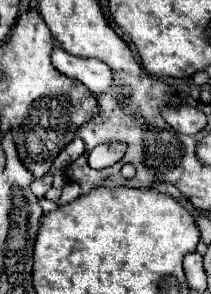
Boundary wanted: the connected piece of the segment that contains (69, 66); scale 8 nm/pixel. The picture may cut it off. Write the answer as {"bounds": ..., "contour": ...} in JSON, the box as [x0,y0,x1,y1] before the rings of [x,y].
{"bounds":[53,46,113,94],"contour":[[[57,46],[53,50],[53,66],[65,76],[83,82],[93,94],[107,92],[113,86],[113,70],[97,58],[79,58]]]}

